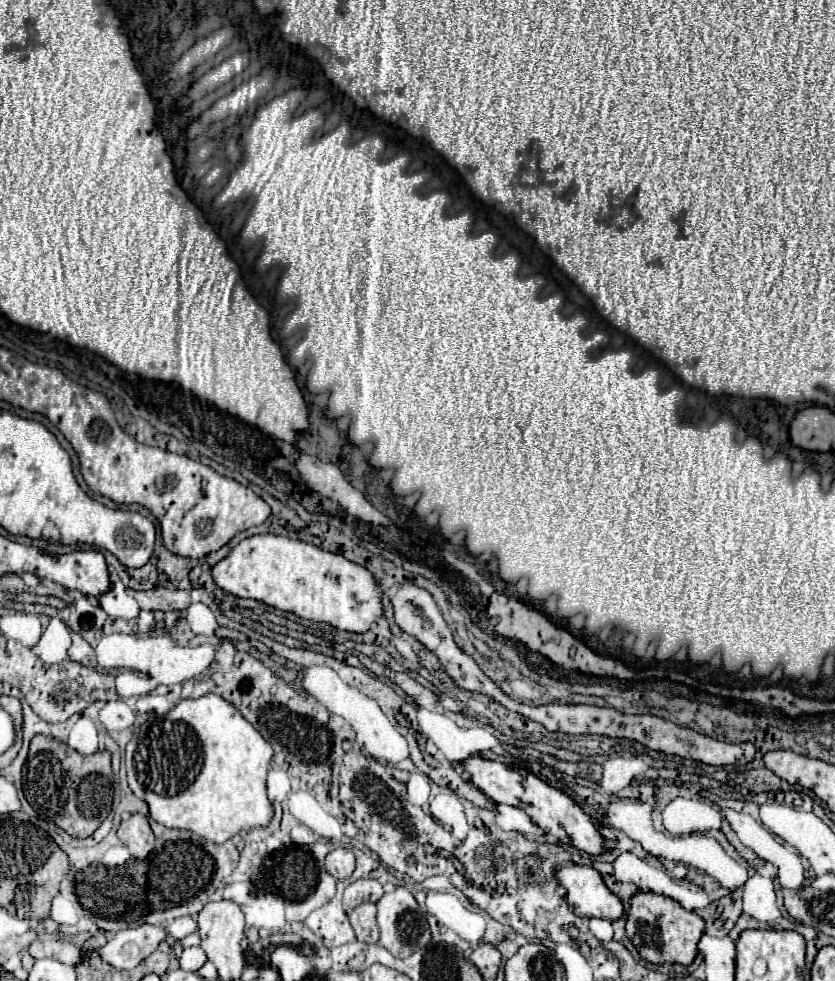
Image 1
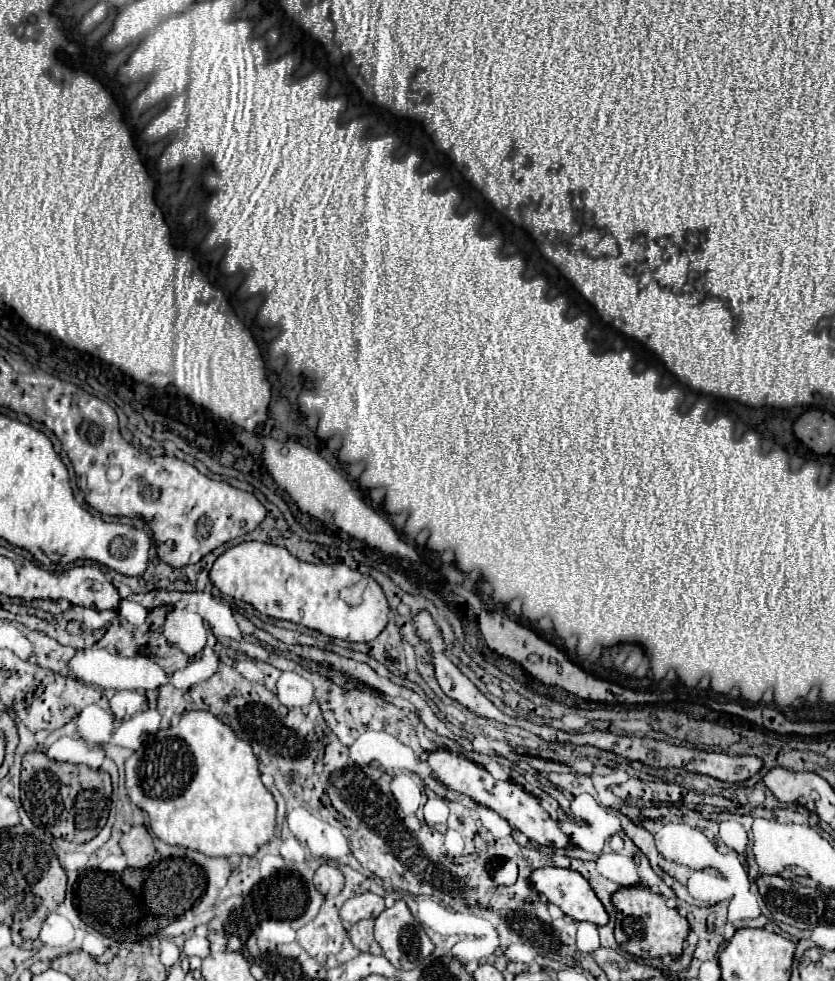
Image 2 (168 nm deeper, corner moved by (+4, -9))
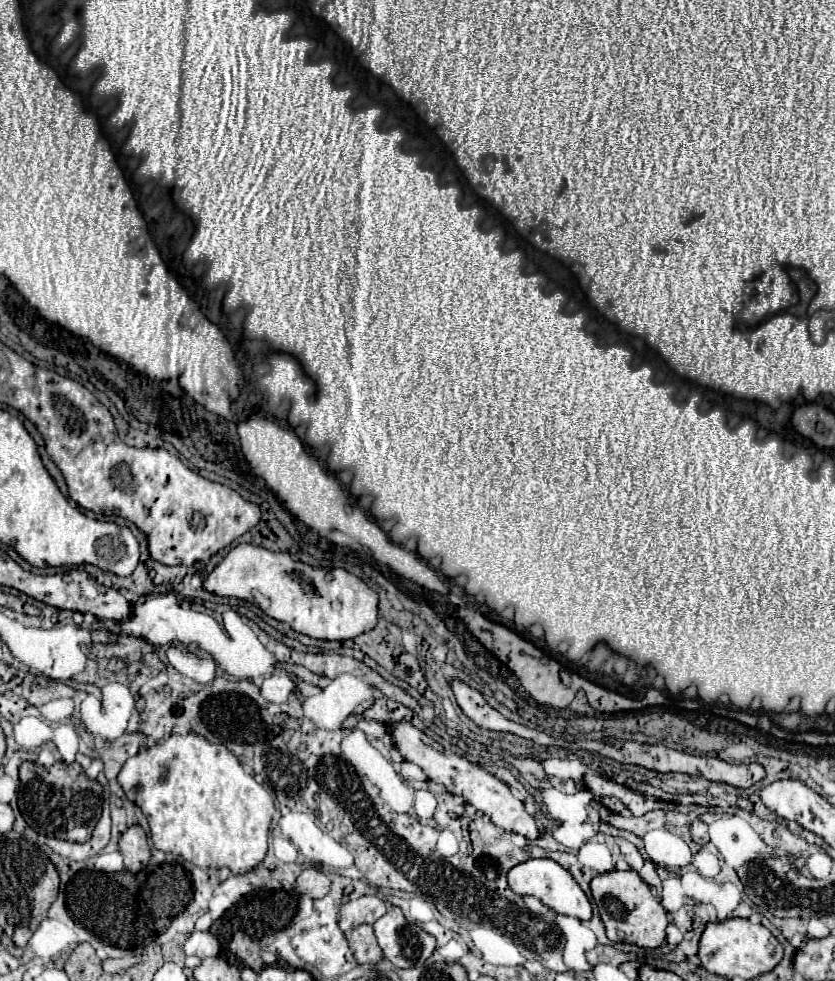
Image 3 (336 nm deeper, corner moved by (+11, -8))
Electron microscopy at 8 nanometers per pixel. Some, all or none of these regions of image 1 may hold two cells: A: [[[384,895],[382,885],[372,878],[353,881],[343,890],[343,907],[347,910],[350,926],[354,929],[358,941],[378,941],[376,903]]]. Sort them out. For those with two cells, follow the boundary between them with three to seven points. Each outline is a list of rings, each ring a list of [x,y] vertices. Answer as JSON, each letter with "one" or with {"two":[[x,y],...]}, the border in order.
{"A":{"two":[[375,904],[373,902],[362,902],[347,912]]}}

